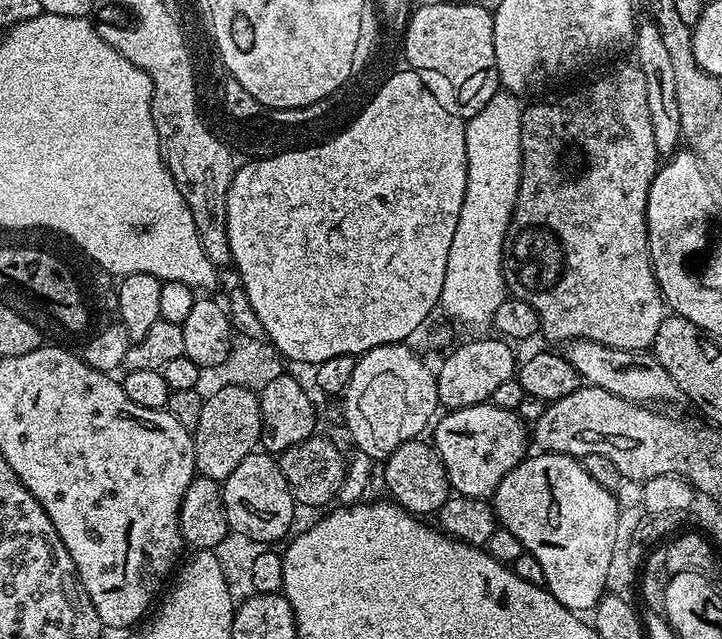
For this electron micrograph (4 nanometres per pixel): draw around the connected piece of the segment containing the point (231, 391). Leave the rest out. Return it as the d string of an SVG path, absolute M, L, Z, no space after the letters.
M230 384L204 399L198 426L192 430L196 471L211 480L223 481L242 459L255 451L261 432L259 395L246 387Z

